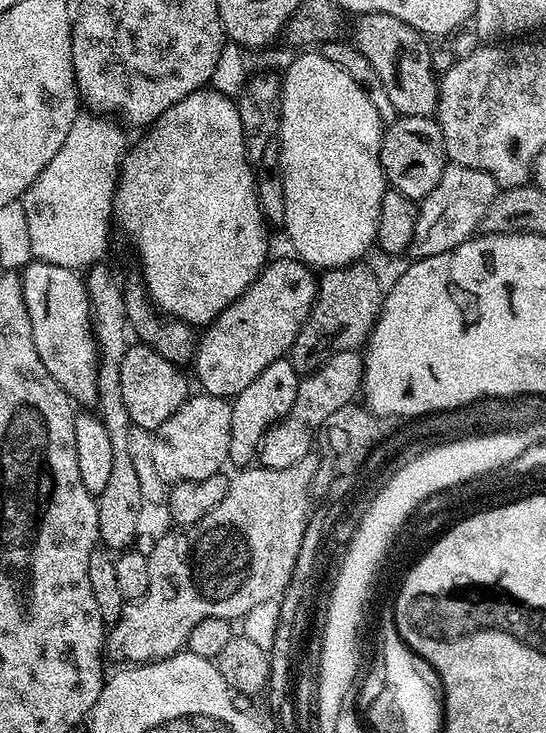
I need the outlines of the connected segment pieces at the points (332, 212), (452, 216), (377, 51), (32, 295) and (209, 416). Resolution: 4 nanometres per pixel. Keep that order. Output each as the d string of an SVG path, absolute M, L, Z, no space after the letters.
M304 50L299 54L301 56L285 70L280 85L280 169L284 175L284 189L286 190L286 214L282 231L288 235L288 240L292 243L293 250L296 251L293 253L305 264L316 270L341 268L347 264L357 263L363 257L360 255L368 247L376 244L378 214L386 191L384 167L380 161L380 143L384 137L384 128L380 123L378 110L374 110L374 102L370 102L370 98L364 92L364 87L354 82L354 78L350 78L350 74L342 70L342 66L330 62L330 58L326 58L318 50Z
M445 163L442 178L438 178L438 186L426 194L424 200L419 201L418 222L414 224L414 238L410 249L413 257L433 256L442 254L462 242L466 242L483 225L486 210L490 210L490 202L496 196L498 185L496 179L482 170L470 170L470 166Z
M366 12L357 20L360 21L350 35L351 43L370 62L374 74L382 78L394 110L402 116L432 116L440 100L440 82L438 72L432 69L429 41L402 18L394 18L394 14Z
M33 259L31 263L32 265L25 272L22 272L22 279L24 281L24 301L26 302L26 310L30 314L32 337L34 338L34 347L38 349L38 358L42 358L42 366L46 366L46 370L58 382L58 386L62 386L62 390L68 393L77 405L95 405L98 394L98 362L100 361L100 351L96 349L96 336L92 333L92 303L88 297L88 286L85 277L75 268L54 266L50 262L42 262L37 259Z
M207 394L189 395L178 410L154 433L154 466L158 475L165 484L171 486L183 480L201 480L210 478L215 472L221 471L229 463L228 451L230 450L230 410L231 403L222 396L210 396Z

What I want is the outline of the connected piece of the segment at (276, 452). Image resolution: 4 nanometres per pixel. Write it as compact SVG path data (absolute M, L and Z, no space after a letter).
M359 351L339 352L325 362L321 368L307 373L298 386L298 398L294 398L294 406L290 406L290 414L273 424L260 443L258 460L266 468L285 468L294 466L312 451L312 443L323 429L324 423L334 414L334 410L342 410L342 406L353 403L357 399L364 382L364 358Z

